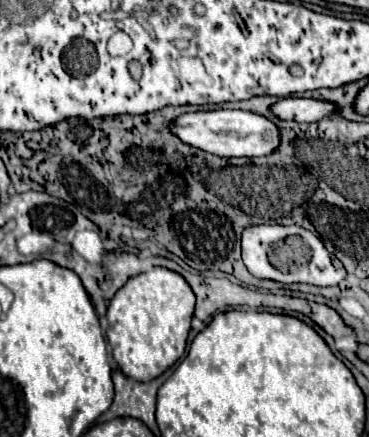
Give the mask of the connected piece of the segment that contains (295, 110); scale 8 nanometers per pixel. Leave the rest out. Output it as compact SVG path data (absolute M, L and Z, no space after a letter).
M281 98L271 106L271 112L281 120L293 122L317 122L321 116L335 112L335 106L323 100L305 98Z

